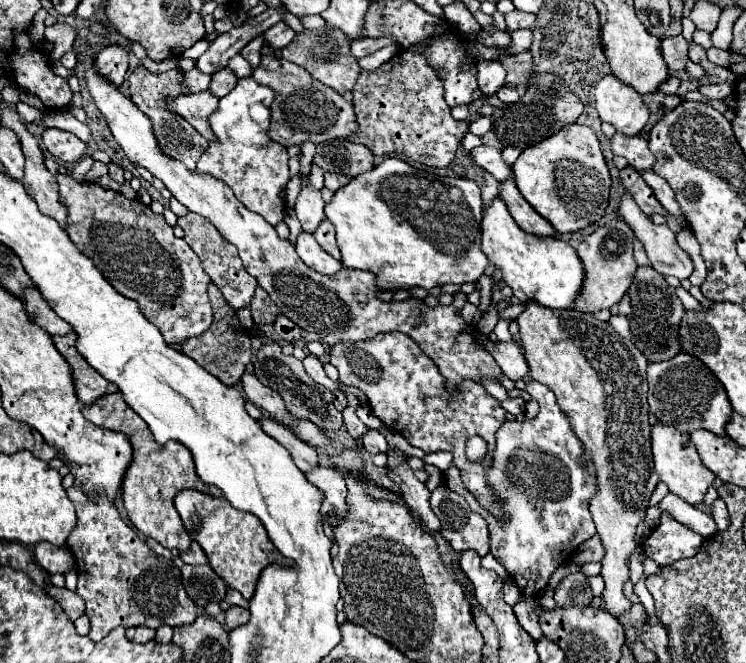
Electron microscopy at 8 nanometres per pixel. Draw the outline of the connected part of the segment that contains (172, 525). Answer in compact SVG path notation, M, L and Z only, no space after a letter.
M126 405L126 413L122 413L120 417L106 417L104 427L112 429L112 431L120 431L124 433L134 449L134 459L126 471L124 483L122 483L122 499L124 499L124 507L128 511L130 521L134 523L134 527L150 539L156 539L162 547L168 549L178 549L180 553L190 549L192 539L188 537L182 519L174 507L174 497L178 491L182 489L196 489L196 491L206 491L208 495L214 497L222 497L218 487L210 487L206 483L200 481L196 469L194 469L194 461L192 455L188 453L188 449L184 445L180 445L178 441L168 441L166 445L156 445L156 439L152 437L152 433L148 433L148 425L144 425L144 421L140 421L140 417L136 417L136 413L132 413L132 409L128 409Z

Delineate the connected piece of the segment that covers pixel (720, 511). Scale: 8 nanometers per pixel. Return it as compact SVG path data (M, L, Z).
M716 499L714 507L712 507L712 517L714 517L714 521L716 521L716 525L718 525L718 529L720 529L720 531L724 531L724 529L728 527L730 513L728 513L726 503L724 503L722 499Z

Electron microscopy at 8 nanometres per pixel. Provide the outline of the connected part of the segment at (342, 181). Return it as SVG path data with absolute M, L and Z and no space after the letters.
M326 173L326 175L324 175L324 185L326 185L330 191L336 191L336 189L340 189L342 185L346 185L350 179L352 179L352 177L348 177L348 175L344 175L344 173Z

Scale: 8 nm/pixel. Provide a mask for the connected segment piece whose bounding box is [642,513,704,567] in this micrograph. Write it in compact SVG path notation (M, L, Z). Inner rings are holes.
M662 513L660 523L652 529L652 533L644 539L642 551L648 559L658 565L672 565L674 561L694 557L698 553L704 537L678 523L672 515Z

